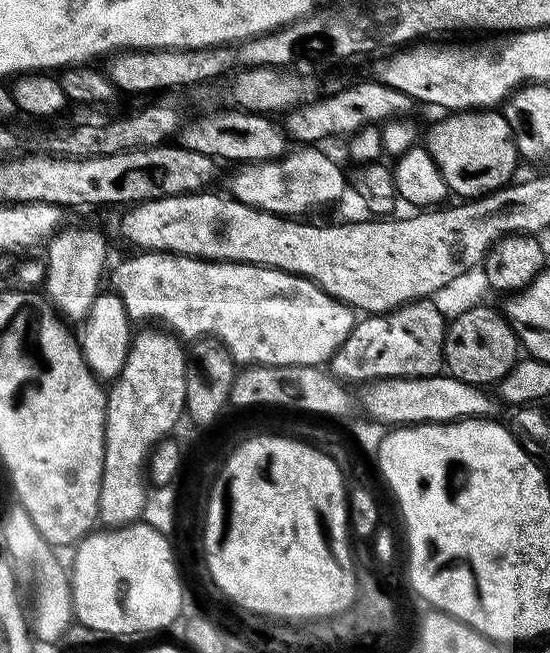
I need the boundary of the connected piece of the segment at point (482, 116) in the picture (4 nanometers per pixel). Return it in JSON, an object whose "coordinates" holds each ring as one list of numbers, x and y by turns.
{"coordinates":[[465,111,463,114,448,116,444,129,432,140,430,155,432,161,438,166,442,178,446,182,449,193,456,192,465,201,473,201,476,197,484,197,513,183,516,172,516,142,512,138,512,127,508,125,508,119,499,111]]}

